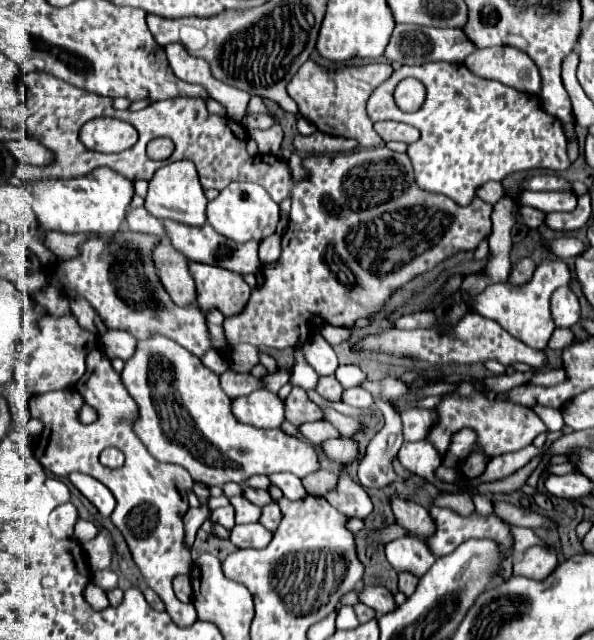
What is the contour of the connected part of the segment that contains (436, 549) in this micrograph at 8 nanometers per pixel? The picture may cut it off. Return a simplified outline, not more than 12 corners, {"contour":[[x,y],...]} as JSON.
{"contour":[[430,508],[436,534],[426,540],[446,556],[470,538],[492,538],[512,548],[508,526],[498,516],[460,516]]}

